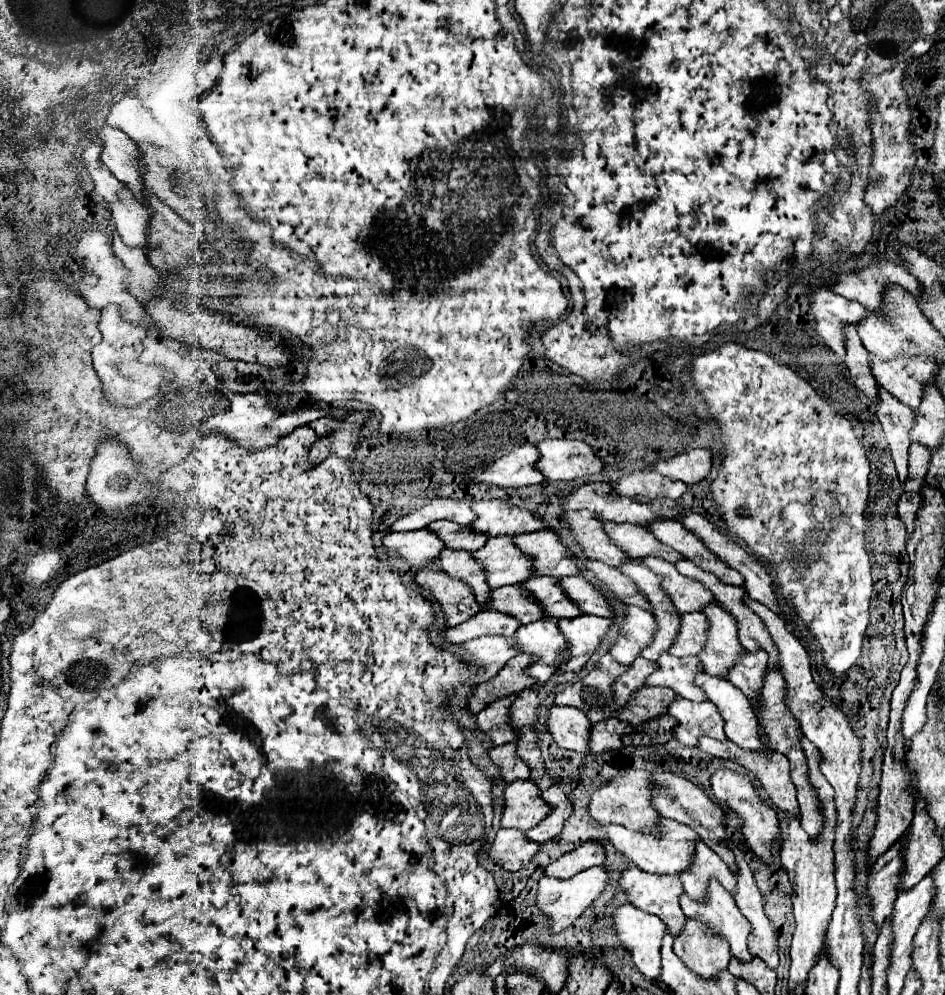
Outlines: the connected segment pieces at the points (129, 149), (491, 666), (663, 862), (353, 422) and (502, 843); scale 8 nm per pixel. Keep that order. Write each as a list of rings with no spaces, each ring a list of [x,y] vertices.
[[[105,124],[99,130],[99,140],[103,144],[103,152],[101,152],[103,166],[107,166],[107,170],[113,172],[117,180],[127,184],[133,196],[139,196],[139,200],[143,202],[143,194],[141,194],[143,180],[139,176],[139,160],[137,160],[139,154],[135,142],[125,132],[111,128],[109,124]]]
[[[481,636],[475,640],[467,640],[461,644],[465,652],[471,654],[475,664],[483,664],[483,681],[493,678],[507,660],[511,660],[517,652],[511,650],[511,638],[501,636]]]
[[[659,818],[657,832],[653,832],[649,836],[645,836],[643,832],[633,832],[633,830],[615,826],[615,824],[603,826],[603,832],[607,834],[609,844],[619,854],[623,854],[635,866],[639,866],[641,870],[651,872],[651,874],[677,874],[677,872],[685,870],[691,862],[691,856],[693,856],[693,842],[697,840],[697,834],[689,826],[679,824],[675,820],[669,820],[669,818]]]
[[[349,410],[343,420],[323,416],[319,420],[309,422],[309,428],[317,432],[317,442],[311,444],[307,460],[309,464],[319,464],[327,456],[335,454],[339,458],[349,458],[351,450],[355,448],[359,440],[359,428],[367,420],[369,412],[359,412],[359,410]]]
[[[499,830],[491,846],[487,848],[487,858],[493,862],[499,862],[509,872],[521,870],[529,864],[529,860],[537,854],[539,844],[525,838],[525,832],[521,830]]]

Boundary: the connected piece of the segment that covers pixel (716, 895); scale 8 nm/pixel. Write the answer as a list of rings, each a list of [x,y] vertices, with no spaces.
[[[711,878],[707,884],[705,898],[701,902],[689,900],[683,892],[679,904],[685,916],[699,918],[707,922],[715,932],[723,934],[731,944],[731,956],[739,960],[751,960],[749,954],[749,920],[739,912],[733,902],[733,896],[721,886],[719,880]]]

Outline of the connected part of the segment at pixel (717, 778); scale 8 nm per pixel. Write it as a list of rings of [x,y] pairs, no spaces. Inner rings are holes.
[[[717,770],[711,776],[711,788],[713,794],[719,802],[727,804],[741,820],[741,830],[743,836],[749,844],[749,848],[763,860],[769,862],[771,860],[771,842],[779,836],[779,824],[777,824],[777,812],[773,806],[769,806],[765,800],[761,800],[761,796],[757,794],[757,786],[751,782],[749,776],[733,772],[733,770]]]

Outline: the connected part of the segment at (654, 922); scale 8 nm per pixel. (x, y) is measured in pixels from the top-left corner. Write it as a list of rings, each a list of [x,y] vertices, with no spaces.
[[[631,904],[617,906],[613,916],[613,932],[631,954],[633,966],[647,978],[657,978],[661,968],[659,948],[665,934],[665,924],[661,918],[641,912]]]

